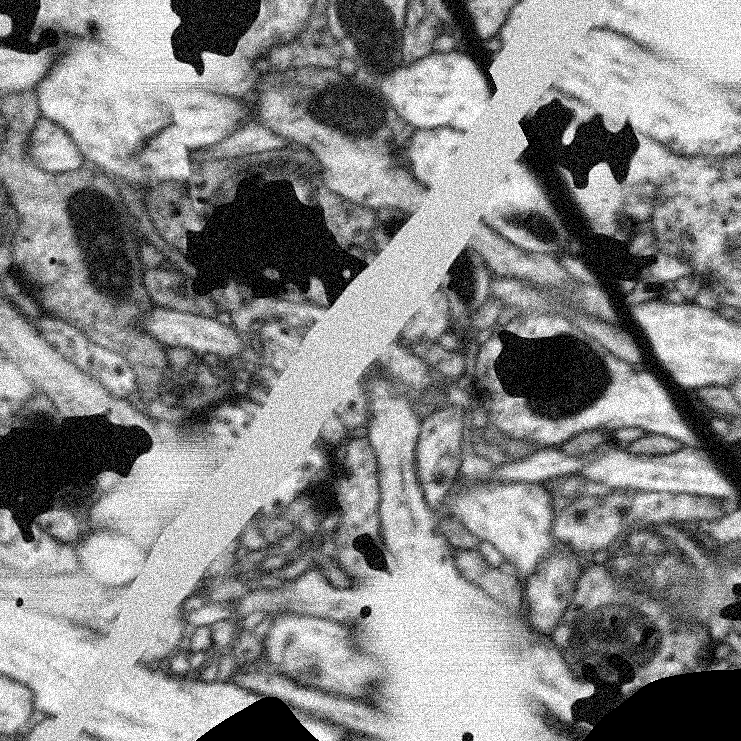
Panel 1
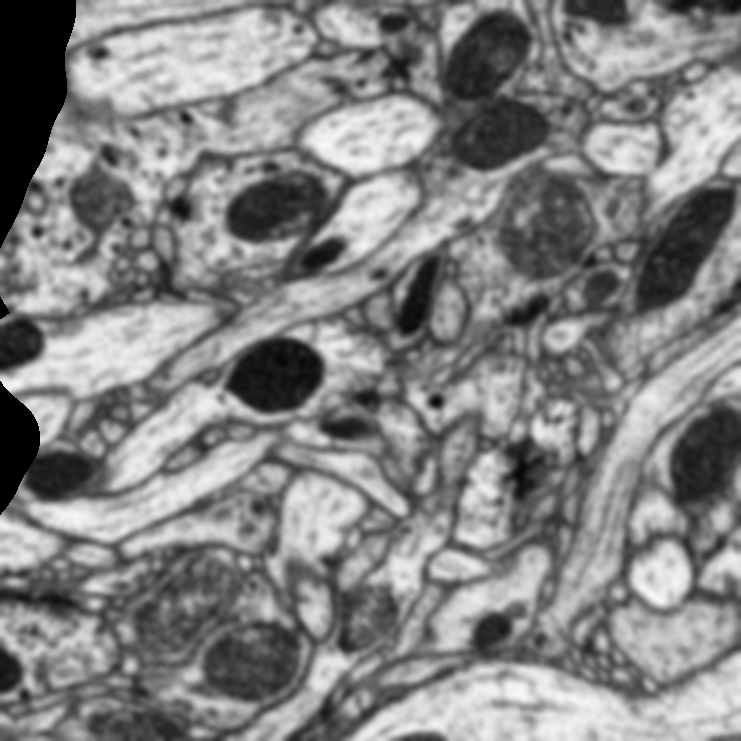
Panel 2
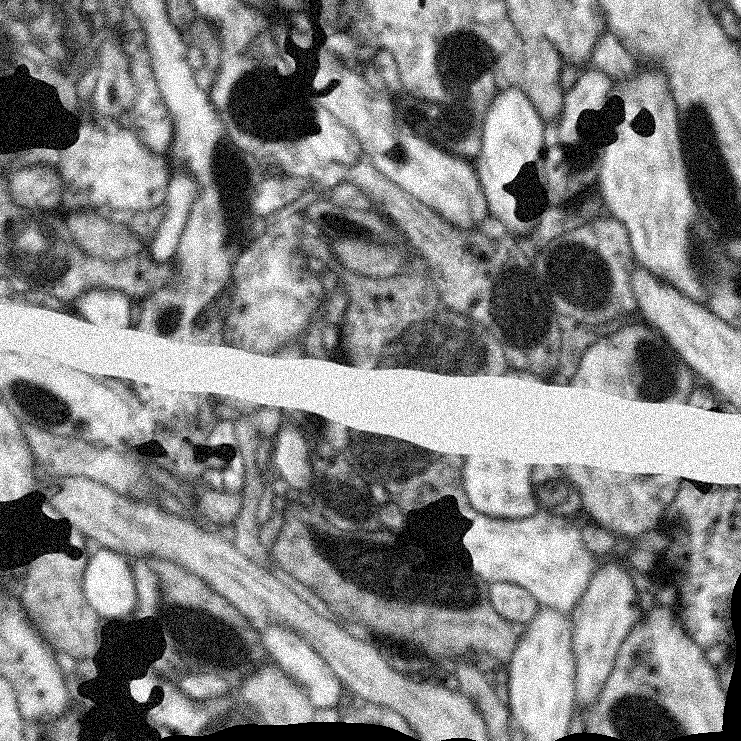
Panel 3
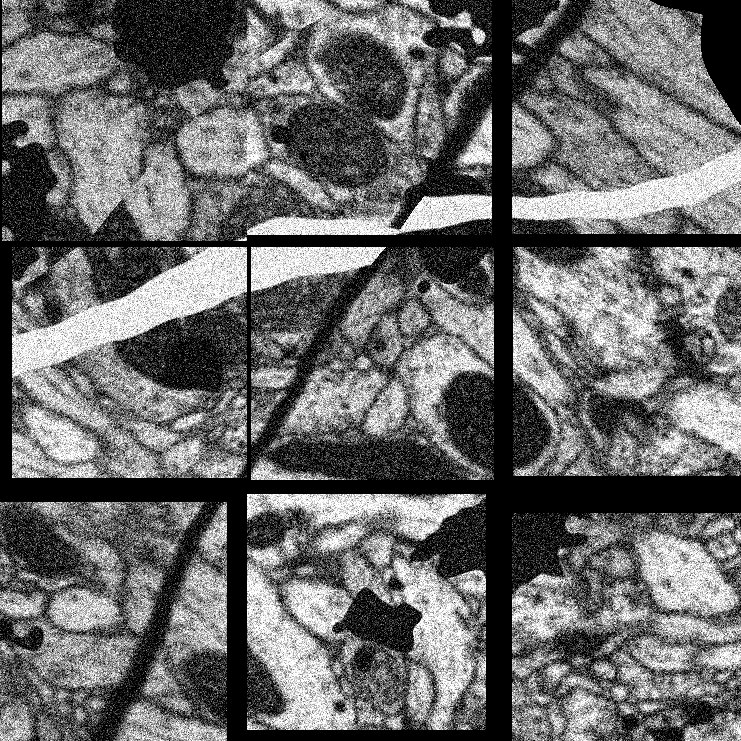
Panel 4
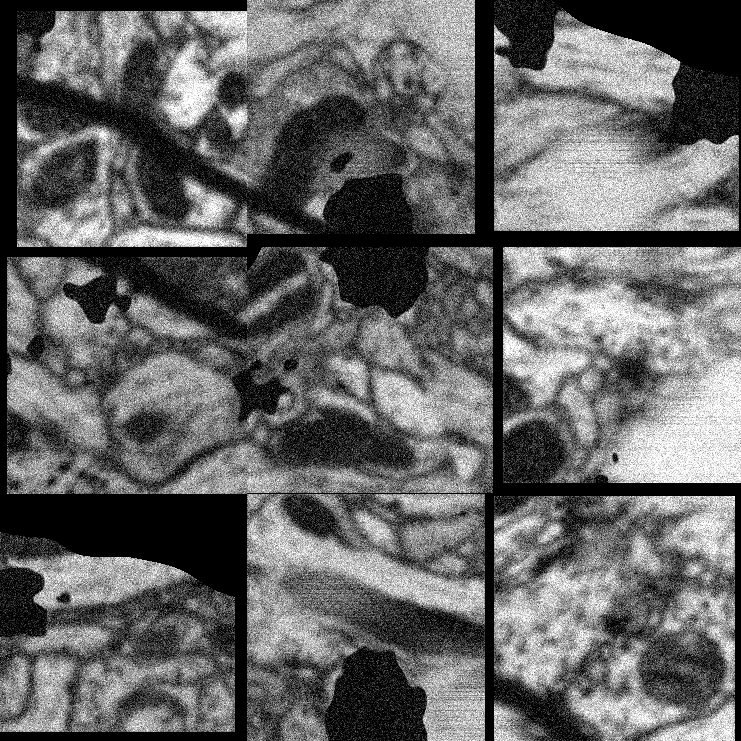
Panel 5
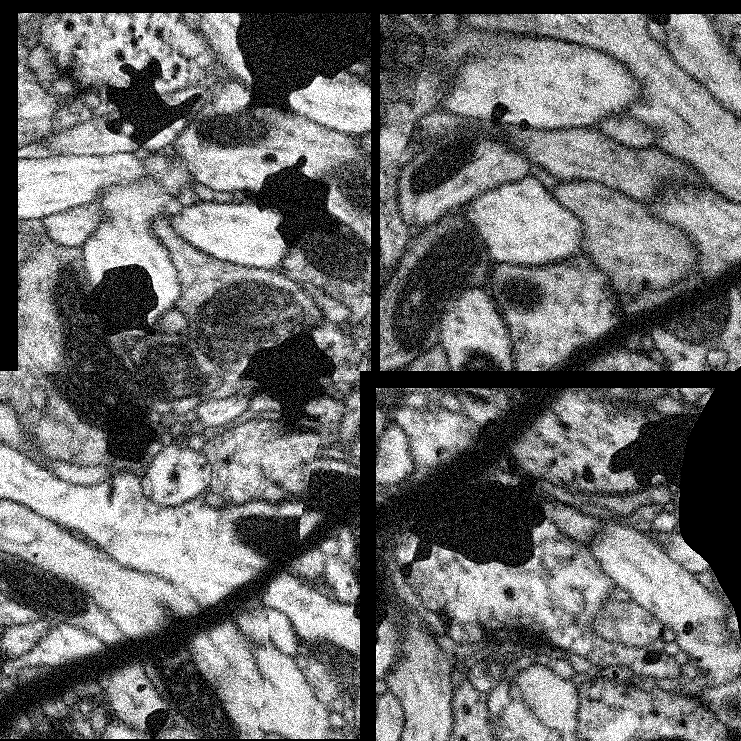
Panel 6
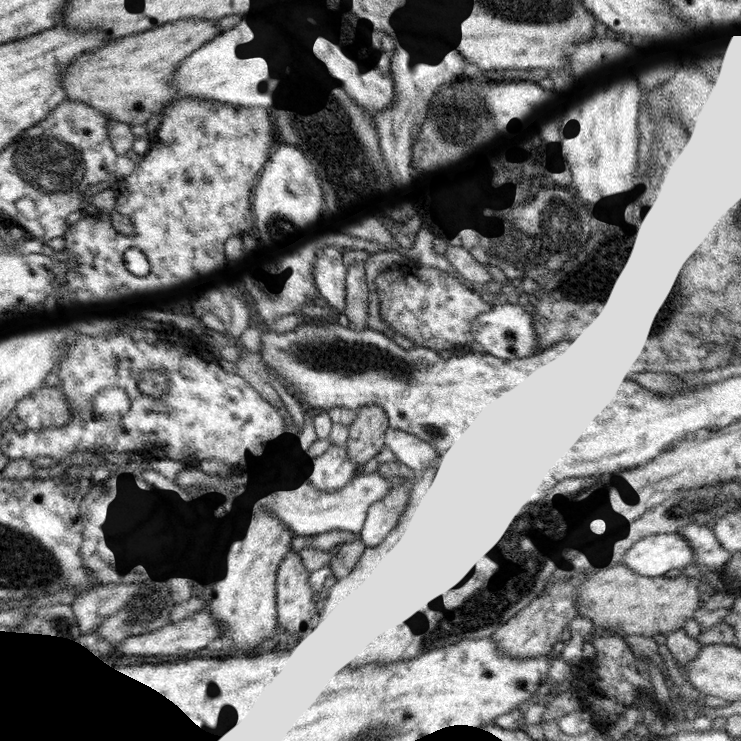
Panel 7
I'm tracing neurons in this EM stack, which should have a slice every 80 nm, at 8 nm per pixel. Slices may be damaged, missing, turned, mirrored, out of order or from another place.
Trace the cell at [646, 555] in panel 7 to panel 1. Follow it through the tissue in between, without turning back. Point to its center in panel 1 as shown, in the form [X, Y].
[113, 559]

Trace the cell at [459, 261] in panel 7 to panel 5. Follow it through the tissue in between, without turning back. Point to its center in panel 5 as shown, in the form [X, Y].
[422, 140]

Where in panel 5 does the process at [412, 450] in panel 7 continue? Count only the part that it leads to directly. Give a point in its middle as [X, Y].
[382, 533]

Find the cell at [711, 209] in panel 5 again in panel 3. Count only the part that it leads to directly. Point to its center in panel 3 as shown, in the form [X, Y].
[107, 309]

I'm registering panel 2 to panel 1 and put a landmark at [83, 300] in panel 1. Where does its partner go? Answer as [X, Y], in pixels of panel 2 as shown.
[693, 295]

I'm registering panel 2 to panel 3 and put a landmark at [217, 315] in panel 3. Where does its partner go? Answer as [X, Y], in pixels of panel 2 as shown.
[480, 449]

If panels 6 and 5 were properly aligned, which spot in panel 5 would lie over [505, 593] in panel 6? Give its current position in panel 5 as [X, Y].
[644, 314]

